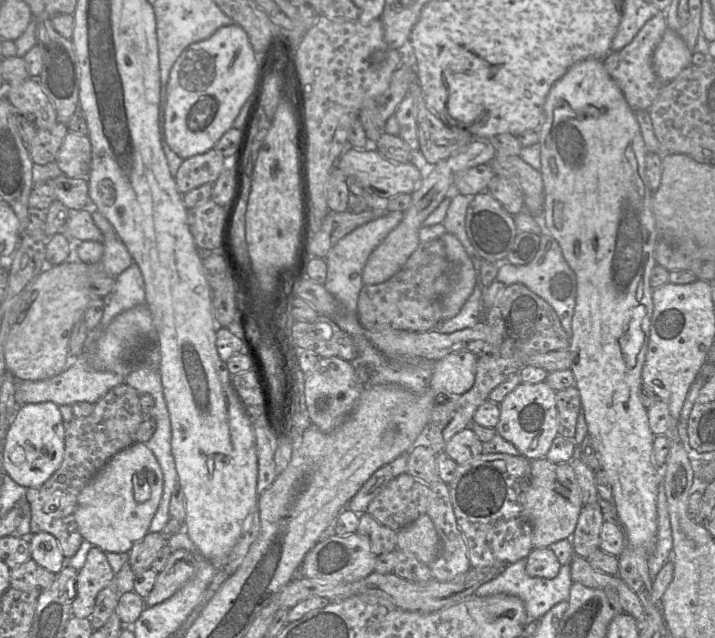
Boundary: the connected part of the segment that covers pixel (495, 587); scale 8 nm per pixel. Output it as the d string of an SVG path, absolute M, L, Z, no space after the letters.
M521 559L504 568L504 570L491 581L481 585L475 595L479 597L496 594L516 596L524 603L528 621L539 620L551 608L562 601L568 601L570 589L573 584L570 566L562 565L558 575L553 579L531 577L526 572L526 559Z

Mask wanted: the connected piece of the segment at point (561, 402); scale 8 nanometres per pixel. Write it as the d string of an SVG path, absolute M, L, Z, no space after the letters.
M576 386L556 391L558 435L574 440L578 416L581 412L580 393Z

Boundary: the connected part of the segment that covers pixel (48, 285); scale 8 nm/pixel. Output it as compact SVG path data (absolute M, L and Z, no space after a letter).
M94 208L86 209L89 209L95 225L103 234L104 251L102 258L97 263L71 262L67 260L42 271L14 304L14 310L11 313L11 324L4 341L4 357L7 370L17 380L45 380L62 373L67 368L70 364L69 344L73 327L83 317L93 300L90 294L91 275L106 273L112 277L117 277L134 262L106 217Z

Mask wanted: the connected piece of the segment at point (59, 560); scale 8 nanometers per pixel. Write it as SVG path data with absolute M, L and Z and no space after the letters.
M38 532L29 537L31 559L48 571L58 574L66 566L57 539L50 533Z

